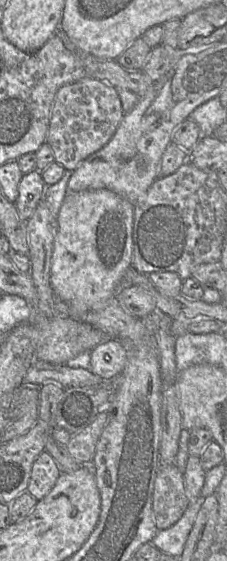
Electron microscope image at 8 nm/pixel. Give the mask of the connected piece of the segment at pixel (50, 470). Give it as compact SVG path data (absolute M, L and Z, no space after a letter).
M42 451L33 463L27 492L40 501L53 489L60 474L61 469L54 458Z

